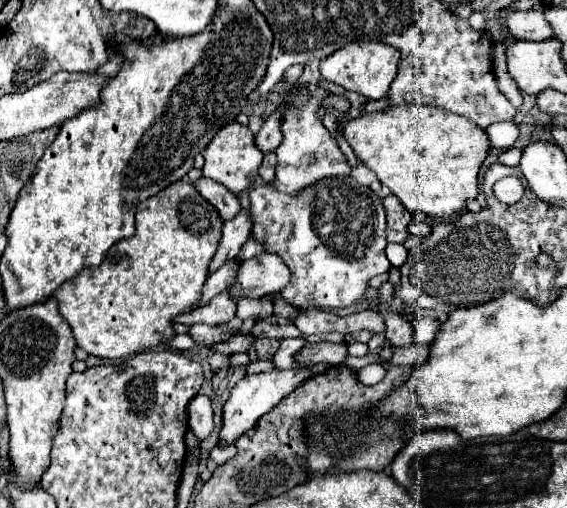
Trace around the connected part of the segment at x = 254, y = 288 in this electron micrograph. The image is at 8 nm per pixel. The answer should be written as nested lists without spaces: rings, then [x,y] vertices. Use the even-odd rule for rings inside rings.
[[[260,253],[258,257],[248,259],[240,265],[234,283],[228,287],[228,293],[234,299],[234,303],[240,297],[260,299],[274,291],[282,291],[288,285],[288,281],[290,269],[282,263],[282,259],[278,255]],[[232,287],[240,287],[242,295],[234,295]]]

